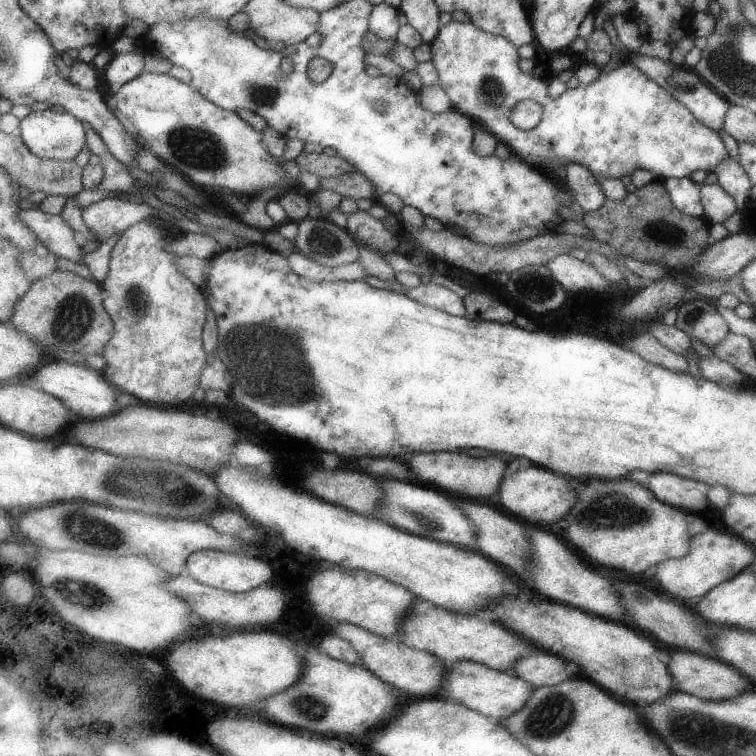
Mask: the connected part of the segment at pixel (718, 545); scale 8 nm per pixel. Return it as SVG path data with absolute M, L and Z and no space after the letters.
M709 528L689 537L689 550L681 558L665 559L655 565L655 580L669 596L677 600L703 596L719 583L748 570L754 561L753 547L735 534L717 532Z

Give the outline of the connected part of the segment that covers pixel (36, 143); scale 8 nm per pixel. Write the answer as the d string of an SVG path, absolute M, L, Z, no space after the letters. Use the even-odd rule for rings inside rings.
M45 109L32 111L29 116L22 119L20 124L21 136L25 144L38 156L44 159L57 159L60 161L76 160L88 144L86 126L74 114L59 110Z

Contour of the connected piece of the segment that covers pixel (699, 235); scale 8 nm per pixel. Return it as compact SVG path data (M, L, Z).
M656 179L628 192L622 199L605 199L599 208L584 212L582 221L595 239L610 244L618 253L633 257L635 260L670 264L673 268L690 267L702 250L711 243L705 224L708 222L706 218L690 217L679 212L672 206L664 184Z

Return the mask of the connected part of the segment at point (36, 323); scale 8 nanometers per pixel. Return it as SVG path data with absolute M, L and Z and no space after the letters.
M57 270L33 282L29 292L18 300L12 322L22 334L53 349L78 352L85 360L91 355L103 355L115 325L104 305L101 289L99 281Z

